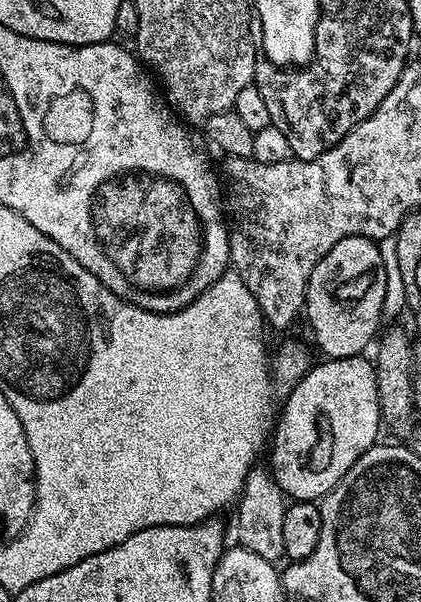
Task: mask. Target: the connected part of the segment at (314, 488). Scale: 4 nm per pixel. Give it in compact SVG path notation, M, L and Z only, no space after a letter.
M364 354L352 355L351 357L343 357L342 359L325 359L321 364L310 366L309 370L292 384L289 396L285 399L285 408L280 408L279 414L275 419L275 426L271 431L271 445L273 448L269 451L269 460L267 466L273 473L273 480L279 485L279 489L284 491L286 496L293 501L320 501L332 489L332 487L341 480L343 473L347 473L347 469L351 469L351 465L355 465L355 461L359 461L359 457L363 453L367 453L369 447L374 446L378 442L377 430L383 427L381 417L381 406L379 405L379 397L377 396L377 373L372 362L365 360Z

